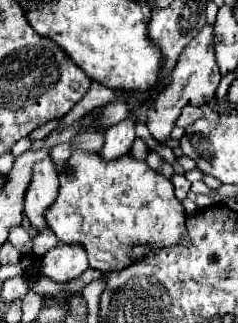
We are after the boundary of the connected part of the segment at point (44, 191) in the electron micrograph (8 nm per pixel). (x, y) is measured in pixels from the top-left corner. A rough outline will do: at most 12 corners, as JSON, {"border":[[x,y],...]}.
{"border":[[52,159],[36,163],[26,191],[26,217],[36,231],[58,197],[60,181]]}

